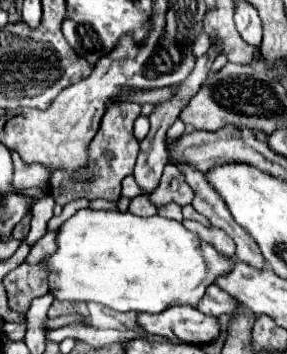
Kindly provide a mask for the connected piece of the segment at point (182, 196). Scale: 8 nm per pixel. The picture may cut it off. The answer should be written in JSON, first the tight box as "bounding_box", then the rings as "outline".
{"bounding_box":[150,164,192,206],"outline":[[[168,164],[164,168],[164,176],[160,180],[160,186],[150,194],[150,200],[156,206],[168,204],[168,202],[186,204],[192,200],[192,192],[190,192],[190,186],[186,184],[186,180],[182,180],[182,174],[178,172],[178,168]]]}

